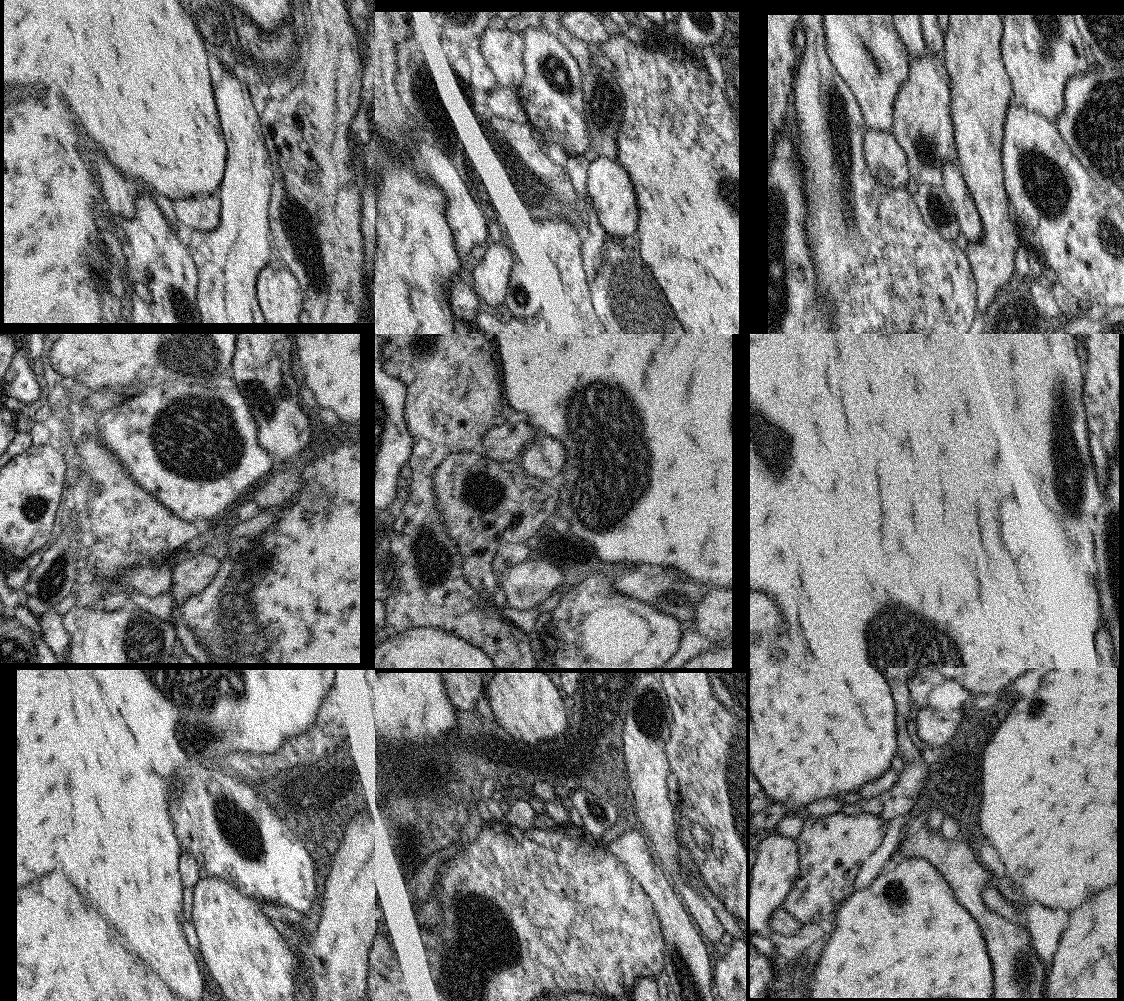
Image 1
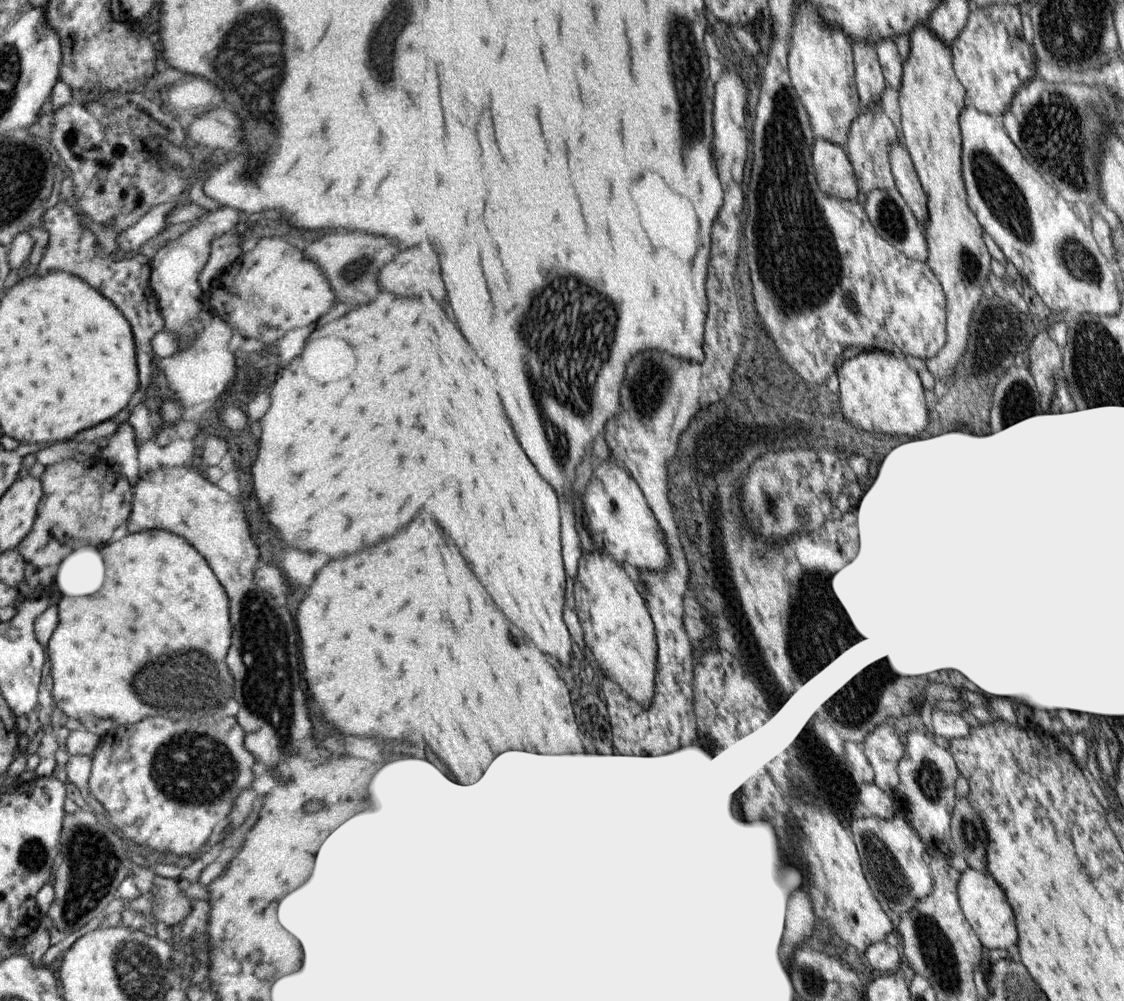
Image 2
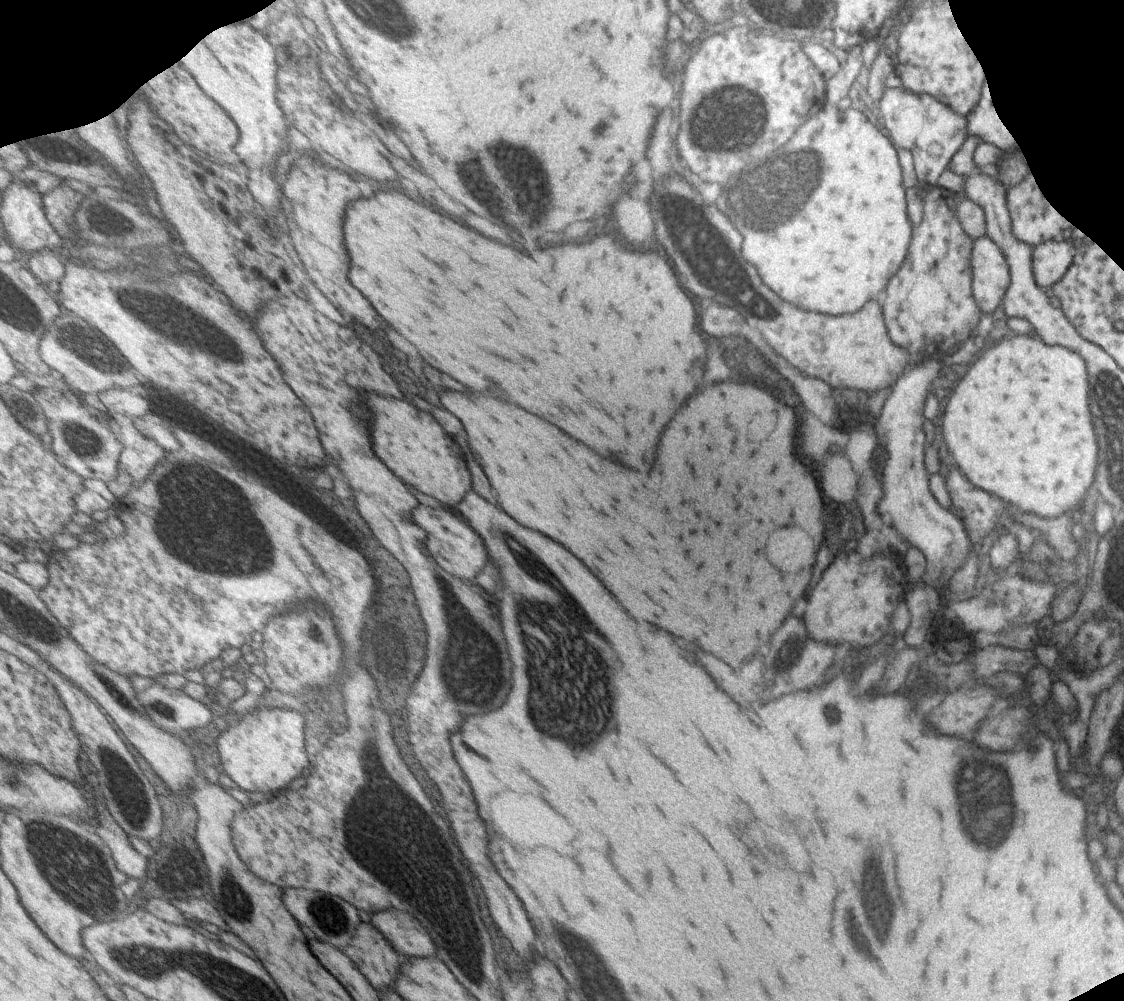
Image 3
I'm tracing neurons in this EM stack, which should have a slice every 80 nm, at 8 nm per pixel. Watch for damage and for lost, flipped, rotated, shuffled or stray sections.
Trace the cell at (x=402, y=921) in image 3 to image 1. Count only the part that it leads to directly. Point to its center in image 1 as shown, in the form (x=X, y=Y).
(x=887, y=159)

